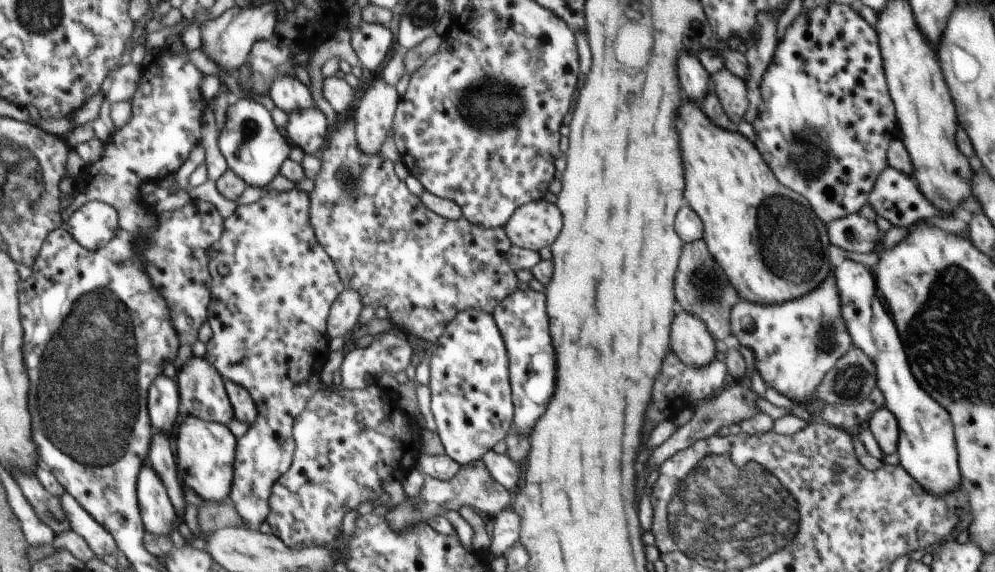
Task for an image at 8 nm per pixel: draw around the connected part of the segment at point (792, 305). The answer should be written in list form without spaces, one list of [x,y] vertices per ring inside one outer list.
[[[831,272],[818,288],[784,304],[764,305],[742,299],[732,308],[729,320],[731,321],[731,334],[740,341],[740,345],[754,353],[755,368],[764,379],[764,383],[788,399],[796,403],[805,402],[807,406],[817,399],[814,397],[814,392],[822,383],[826,372],[830,371],[834,364],[853,347],[841,316],[841,301]]]

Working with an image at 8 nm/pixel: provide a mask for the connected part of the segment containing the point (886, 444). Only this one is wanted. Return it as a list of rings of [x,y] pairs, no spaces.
[[[885,407],[876,410],[866,423],[872,436],[884,456],[897,452],[898,424],[897,419]]]

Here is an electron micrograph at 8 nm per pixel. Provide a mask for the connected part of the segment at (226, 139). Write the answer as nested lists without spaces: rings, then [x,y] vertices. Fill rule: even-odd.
[[[248,97],[232,99],[225,113],[225,126],[218,138],[218,147],[228,167],[245,181],[247,186],[266,186],[279,174],[280,166],[289,158],[292,146],[273,122],[271,112]]]

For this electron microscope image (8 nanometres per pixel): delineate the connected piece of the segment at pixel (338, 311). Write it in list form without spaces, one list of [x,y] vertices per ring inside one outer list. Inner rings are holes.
[[[345,288],[330,308],[326,330],[328,338],[342,337],[348,340],[352,330],[359,326],[363,306],[359,293],[356,290]]]

